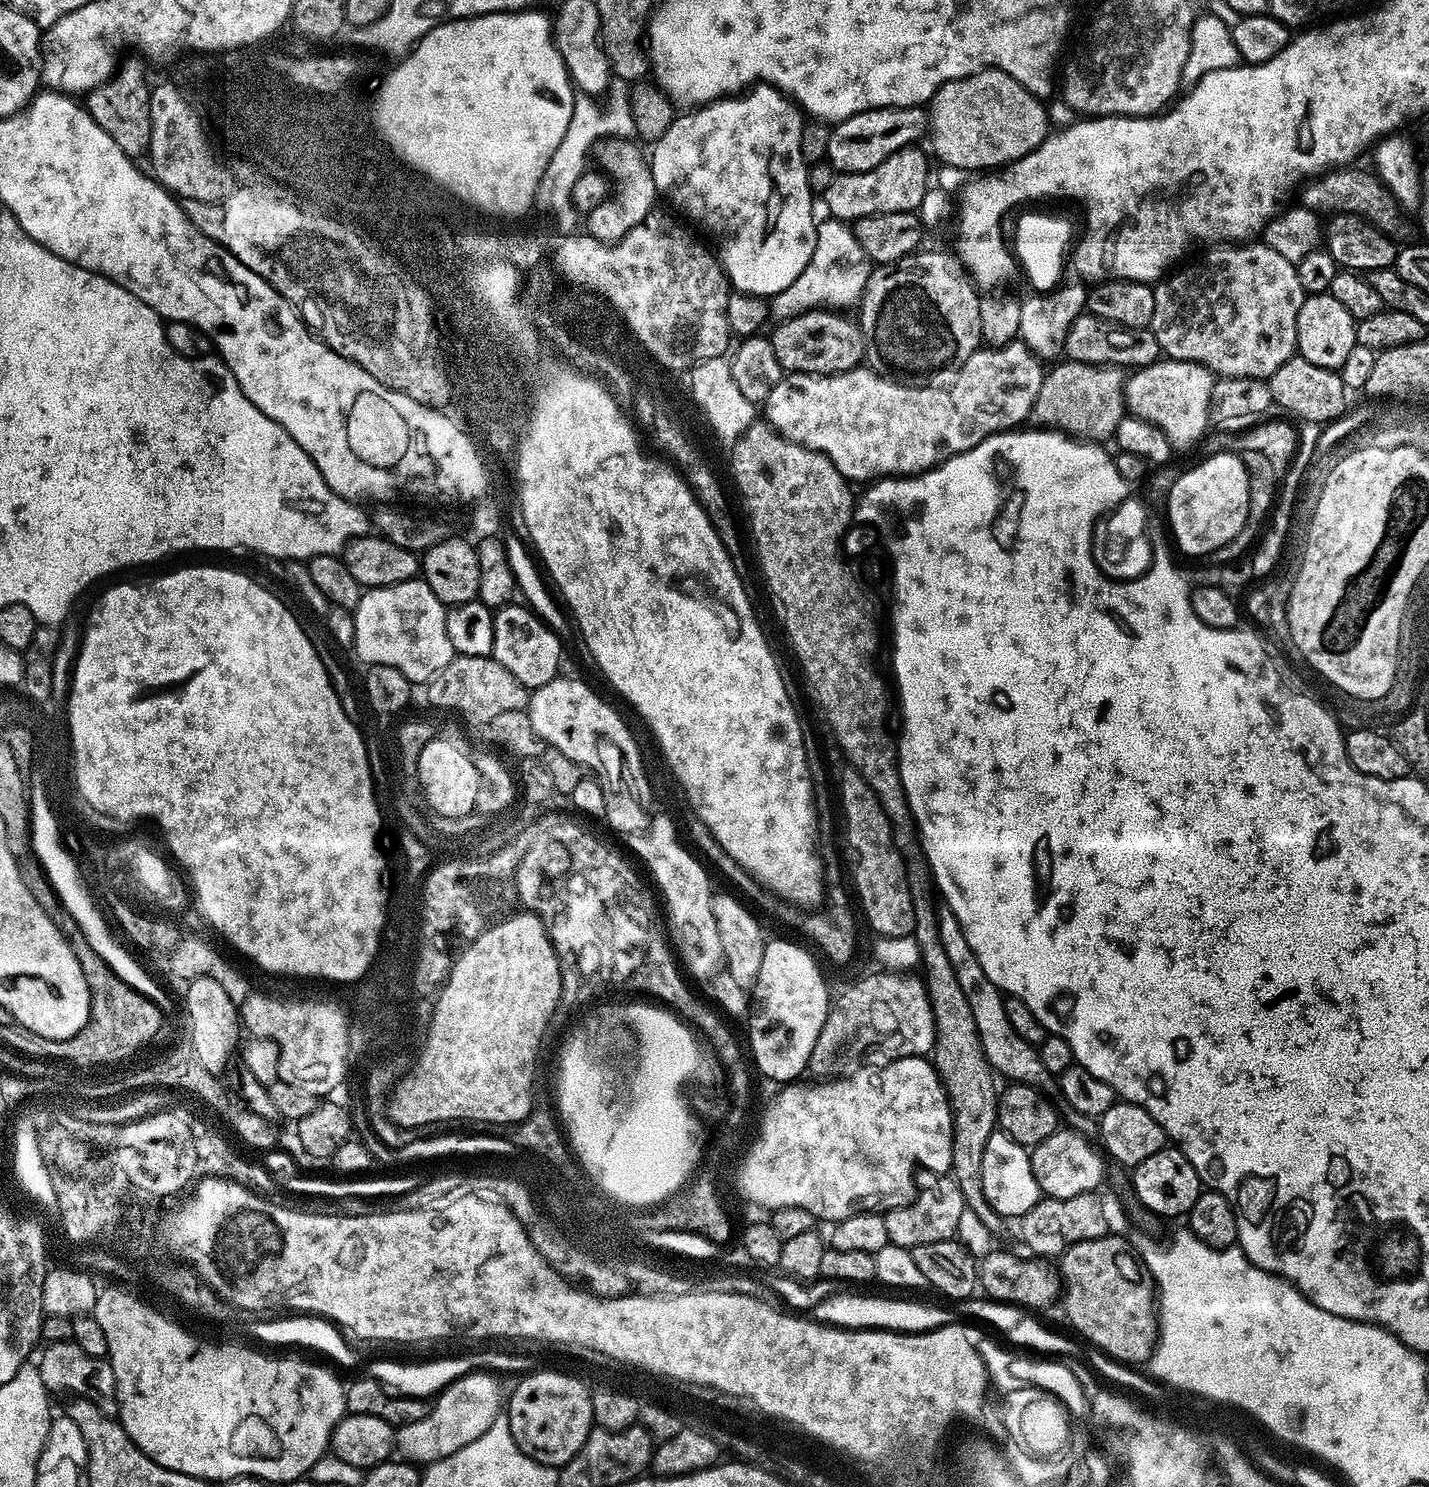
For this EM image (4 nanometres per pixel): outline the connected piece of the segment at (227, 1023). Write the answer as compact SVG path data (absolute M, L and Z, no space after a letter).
M210 975L197 977L187 983L186 996L184 998L184 1010L187 1014L187 1025L190 1026L188 1039L196 1050L196 1056L208 1072L220 1076L223 1075L234 1048L241 1043L242 1021L240 1009L236 1007L222 985Z

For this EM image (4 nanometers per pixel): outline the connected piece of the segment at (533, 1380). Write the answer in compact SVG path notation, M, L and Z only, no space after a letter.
M533 1370L521 1380L524 1381L513 1390L512 1397L506 1400L506 1415L514 1434L514 1442L518 1442L520 1449L539 1464L563 1466L570 1462L570 1458L574 1458L574 1454L578 1454L578 1450L582 1450L586 1438L592 1433L592 1392L578 1377L567 1376L564 1372Z

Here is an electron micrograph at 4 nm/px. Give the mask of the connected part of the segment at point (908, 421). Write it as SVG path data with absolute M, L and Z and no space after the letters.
M1013 342L1000 348L981 347L960 365L960 377L949 388L920 388L924 386L897 382L867 366L833 376L794 372L785 375L778 386L770 390L762 405L762 416L777 435L825 455L849 482L871 482L883 480L885 476L909 477L925 472L951 456L971 452L978 442L996 432L1023 425L1032 415L1034 398L1038 398L1038 390L1042 390L1045 371L1045 365L1025 344Z

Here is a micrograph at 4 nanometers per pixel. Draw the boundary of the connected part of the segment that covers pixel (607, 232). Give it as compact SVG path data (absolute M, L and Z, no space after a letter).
M605 139L598 148L601 164L599 167L610 177L614 185L614 194L609 195L607 200L594 206L594 210L587 213L586 232L595 240L601 240L603 244L618 243L657 207L658 193L652 181L652 169L646 163L645 153L643 156L635 146L637 147L629 139Z

